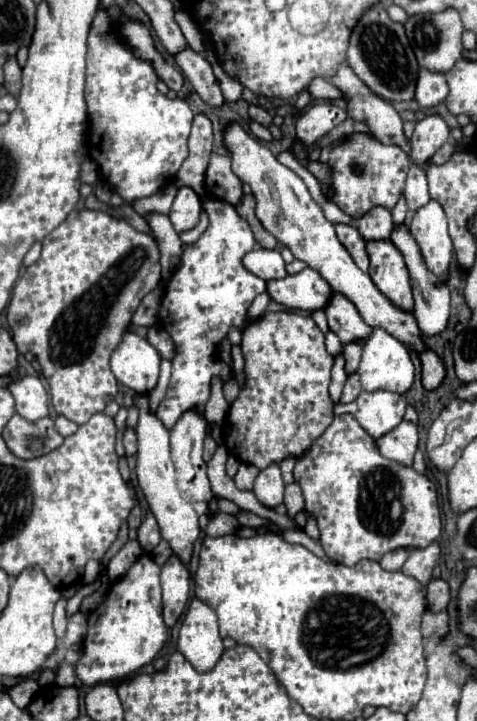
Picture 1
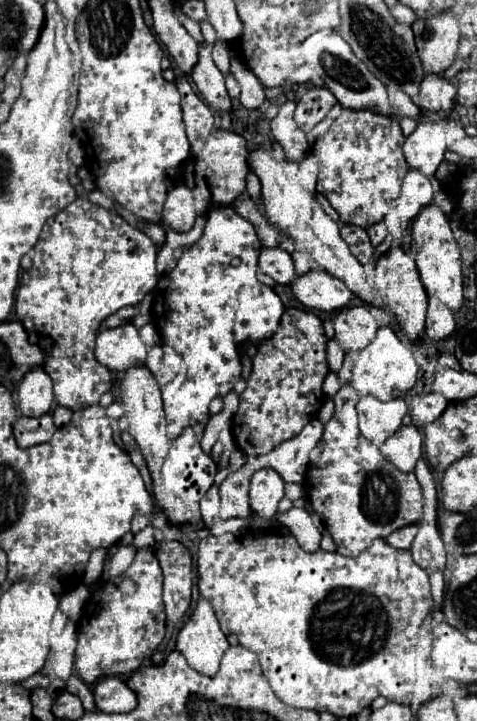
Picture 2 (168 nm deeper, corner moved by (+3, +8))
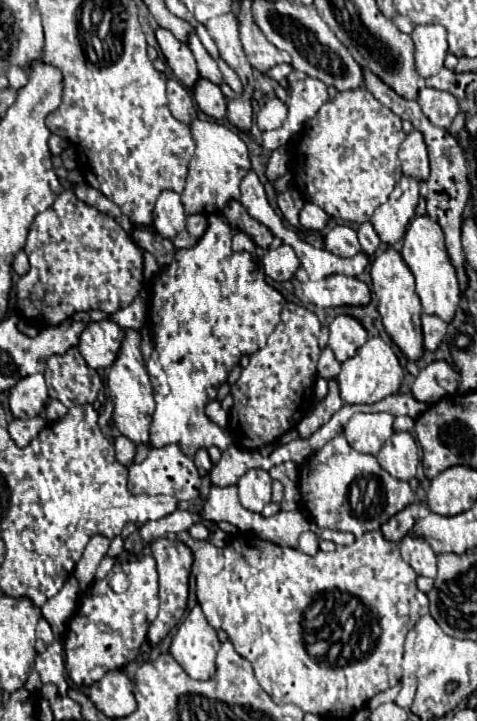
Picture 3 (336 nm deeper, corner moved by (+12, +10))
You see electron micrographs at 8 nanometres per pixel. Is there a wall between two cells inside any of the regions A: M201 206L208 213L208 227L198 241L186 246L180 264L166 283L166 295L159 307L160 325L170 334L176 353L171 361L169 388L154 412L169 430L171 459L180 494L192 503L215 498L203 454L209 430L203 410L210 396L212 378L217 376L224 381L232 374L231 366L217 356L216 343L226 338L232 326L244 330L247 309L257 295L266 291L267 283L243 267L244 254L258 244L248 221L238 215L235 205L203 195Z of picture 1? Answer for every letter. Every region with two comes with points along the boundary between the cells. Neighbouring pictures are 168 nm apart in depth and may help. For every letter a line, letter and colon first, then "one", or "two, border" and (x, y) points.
A: two, border (202, 412), (198, 408), (190, 408), (168, 429)

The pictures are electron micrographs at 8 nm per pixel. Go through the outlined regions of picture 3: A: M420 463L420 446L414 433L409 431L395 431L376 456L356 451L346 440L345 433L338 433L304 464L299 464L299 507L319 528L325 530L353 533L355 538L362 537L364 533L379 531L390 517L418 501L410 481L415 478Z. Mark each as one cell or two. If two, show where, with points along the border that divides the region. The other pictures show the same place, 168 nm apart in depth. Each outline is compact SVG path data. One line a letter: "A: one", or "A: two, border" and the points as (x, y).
A: two, border (376, 456), (375, 458), (379, 464), (393, 476), (409, 481)

